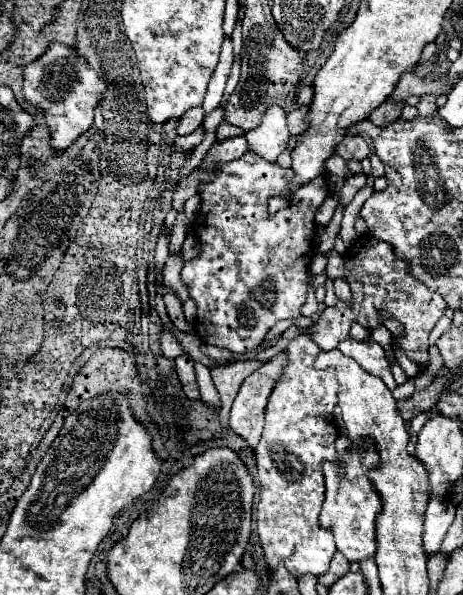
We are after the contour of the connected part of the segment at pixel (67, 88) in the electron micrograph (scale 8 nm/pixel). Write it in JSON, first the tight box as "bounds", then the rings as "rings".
{"bounds":[24,41,106,155],"rings":[[[52,41],[44,55],[26,65],[24,69],[24,99],[46,115],[46,127],[50,131],[50,147],[56,155],[62,155],[84,131],[94,123],[94,109],[102,103],[106,93],[104,79],[84,61],[76,47]]]}

